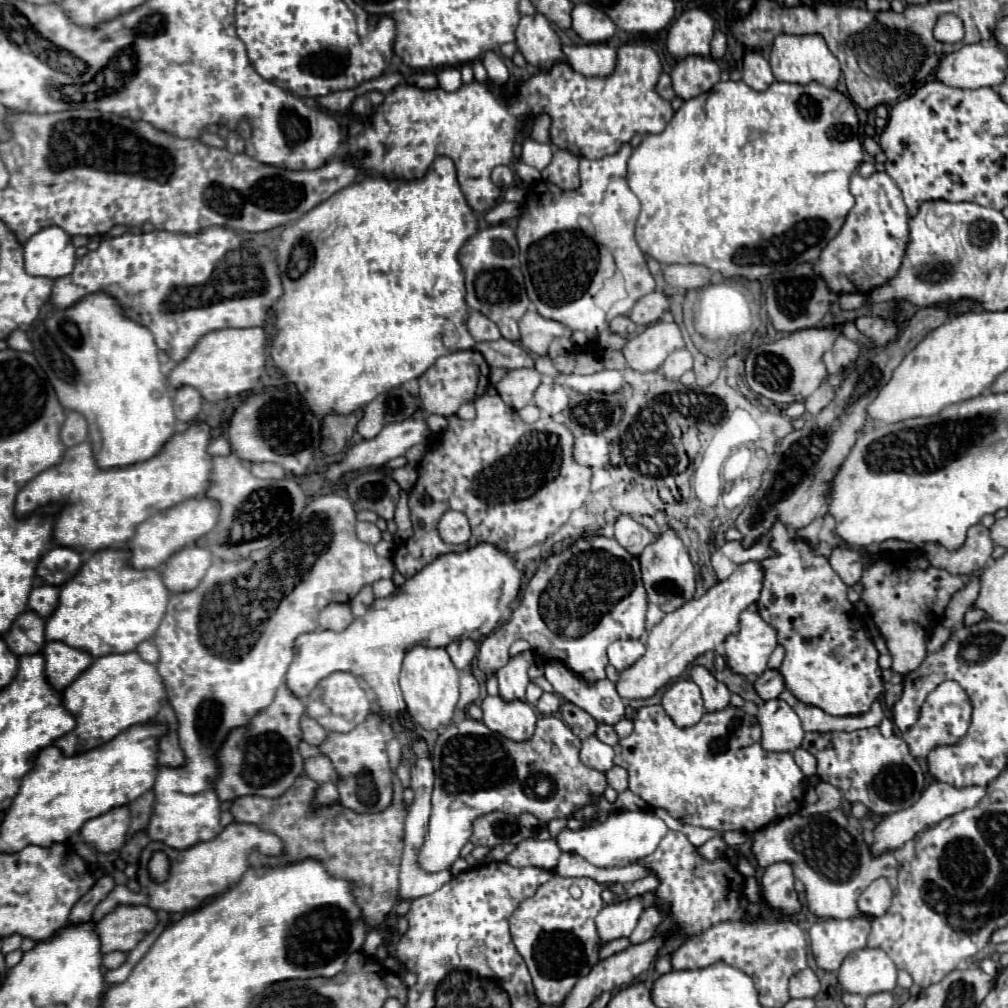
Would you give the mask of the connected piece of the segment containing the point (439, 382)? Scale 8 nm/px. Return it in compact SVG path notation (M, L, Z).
M461 350L441 356L421 378L419 378L419 400L427 414L443 414L451 416L459 410L463 402L475 400L475 386L477 398L483 396L489 388L489 366L481 352L477 352L477 376L475 376L475 350Z

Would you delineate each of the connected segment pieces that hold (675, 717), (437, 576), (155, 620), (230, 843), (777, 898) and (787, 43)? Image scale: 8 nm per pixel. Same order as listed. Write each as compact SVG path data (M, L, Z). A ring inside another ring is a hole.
M693 680L673 682L663 694L661 706L671 716L671 720L681 728L697 724L705 714L699 686Z
M481 542L463 552L443 554L443 556L435 558L431 564L427 564L427 568L417 572L413 578L409 578L405 584L401 584L391 596L377 598L371 604L371 608L361 618L355 618L355 622L347 630L343 630L343 632L317 630L317 632L299 636L295 640L295 656L287 670L285 684L287 684L287 688L291 688L291 692L295 696L305 698L331 672L345 670L345 672L351 672L351 674L363 678L373 688L379 708L385 716L397 718L399 714L405 712L405 702L403 702L403 696L399 690L399 670L401 670L401 662L403 662L403 656L407 654L407 650L417 644L447 646L459 638L481 640L481 636L491 634L493 628L497 626L499 618L507 612L511 602L519 596L523 576L525 576L525 572L521 568L517 568L515 558L511 554L503 552L501 548L497 548L495 544Z
M127 548L97 550L81 570L61 586L59 606L45 626L47 640L59 640L67 646L89 650L99 658L105 654L133 652L137 644L153 638L169 600L169 590L157 568L137 570L129 564Z
M229 824L223 828L223 832L209 842L199 842L187 850L173 850L165 844L151 842L140 855L139 862L139 884L141 892L131 892L127 886L115 886L105 900L101 900L93 912L93 920L99 922L105 914L109 914L119 904L145 904L153 910L165 910L165 912L191 912L199 908L207 898L225 892L225 888L231 888L237 884L243 876L243 872L249 868L247 856L251 850L259 848L263 854L281 854L283 842L275 834L267 834L255 824ZM155 850L163 850L171 858L171 874L165 882L153 882L147 874L147 860Z
M787 862L769 866L761 878L765 906L781 912L783 916L799 914L801 902L799 902L799 894L793 888L793 882L795 882L795 876Z
M779 34L773 40L771 48L771 68L775 74L775 80L791 82L791 84L809 84L819 82L827 88L835 88L841 76L839 60L833 56L833 52L827 48L827 42L819 34Z

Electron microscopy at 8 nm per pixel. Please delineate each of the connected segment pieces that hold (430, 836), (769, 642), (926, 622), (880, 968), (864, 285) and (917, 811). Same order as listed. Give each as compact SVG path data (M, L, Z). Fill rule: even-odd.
M541 716L537 720L535 734L531 740L513 742L505 736L489 730L483 722L473 718L463 718L453 722L435 742L433 748L433 768L435 768L435 786L433 786L433 812L429 830L425 834L425 842L419 850L419 864L425 872L441 872L449 870L451 864L459 858L461 848L469 842L473 832L473 822L479 816L489 812L507 812L513 816L521 816L529 812L537 816L541 822L549 822L555 818L571 818L573 812L585 808L587 804L597 804L607 788L607 780L603 772L587 768L579 760L581 740L571 732L571 728L559 716Z
M745 610L737 634L725 640L725 658L733 672L757 678L767 670L771 652L777 646L777 632L757 612Z
M923 554L905 556L899 562L879 558L875 560L875 564L871 564L871 568L867 568L867 572L863 572L861 584L861 596L893 658L891 670L901 676L913 672L923 662L923 658L927 656L925 640L931 630L931 622L943 616L951 596L965 588L965 582L959 576L931 566Z
M861 948L843 960L839 968L839 984L845 992L861 994L863 998L877 994L877 992L891 992L897 986L897 968L883 950Z
M875 172L869 178L853 174L851 194L855 196L855 206L851 208L841 232L831 240L831 244L827 244L827 248L823 248L821 258L813 266L815 272L827 280L833 292L869 294L871 288L897 274L909 242L909 216L903 194L887 172Z
M933 782L925 788L925 792L921 794L921 798L911 806L911 808L903 808L899 812L893 812L891 816L885 816L873 830L875 834L875 842L869 846L871 848L871 854L873 856L881 856L881 854L887 854L887 852L893 852L895 848L901 848L907 840L915 838L921 830L941 822L943 818L951 816L951 814L957 814L965 808L973 808L981 798L985 796L985 788L983 786L969 786L969 788L963 788L963 790L957 790L949 784L943 784L943 782Z

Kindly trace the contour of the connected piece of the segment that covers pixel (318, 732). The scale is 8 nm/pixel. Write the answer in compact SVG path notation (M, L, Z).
M307 714L301 716L301 732L303 732L303 740L313 744L313 746L319 746L325 738L327 738L327 730L321 728L315 720L311 720Z

